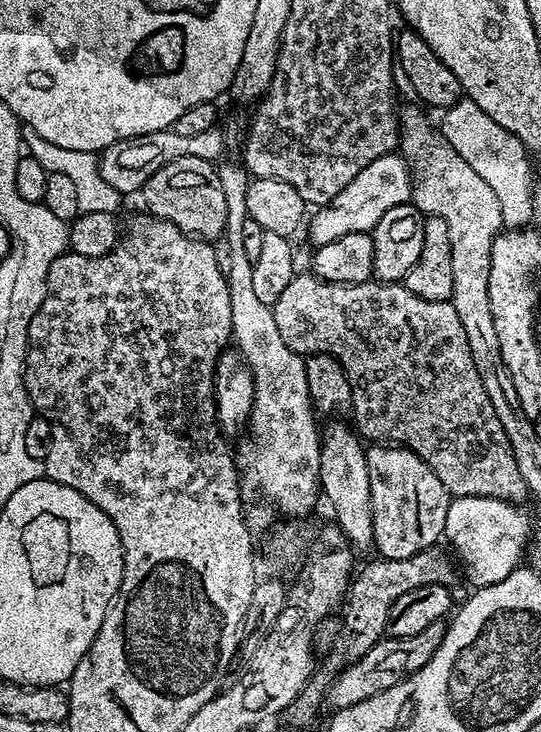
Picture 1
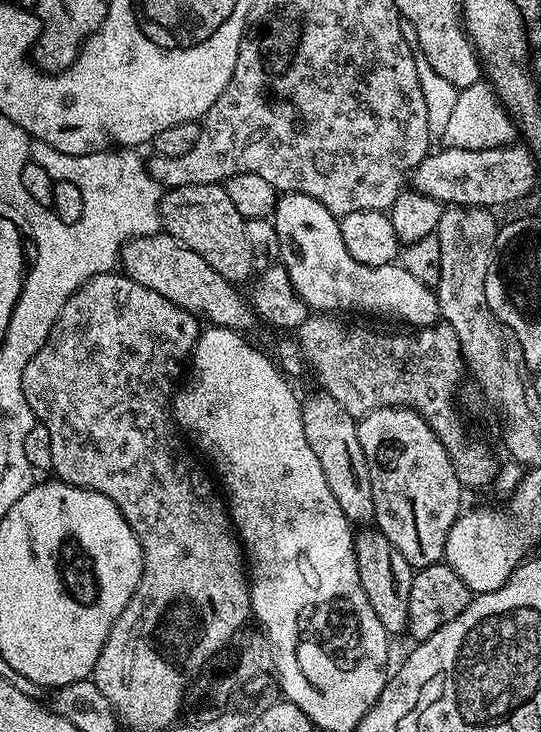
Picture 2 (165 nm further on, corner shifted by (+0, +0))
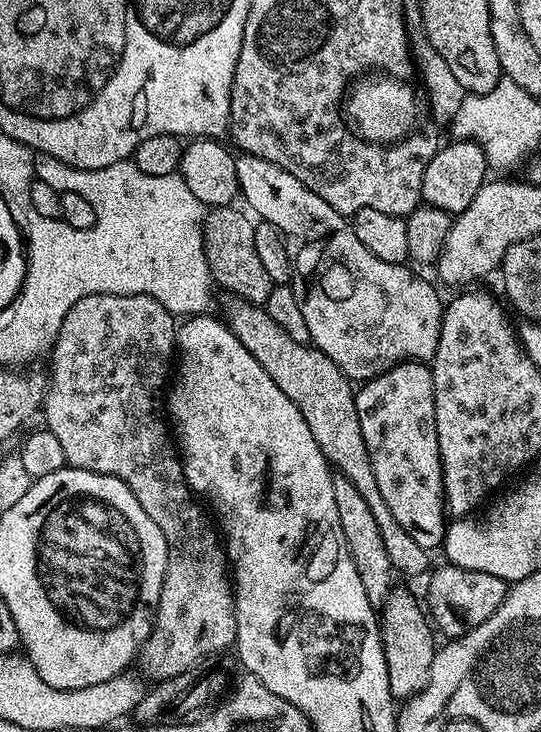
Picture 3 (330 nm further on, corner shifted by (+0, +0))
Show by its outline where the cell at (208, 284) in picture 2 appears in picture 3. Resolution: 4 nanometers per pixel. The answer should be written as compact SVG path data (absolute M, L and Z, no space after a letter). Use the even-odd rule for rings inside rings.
M229 295L224 304L223 319L258 358L258 366L274 378L274 386L298 406L302 418L306 418L306 426L310 426L310 434L314 434L314 442L318 442L318 450L326 457L329 465L341 475L350 478L353 486L357 487L358 494L370 506L374 513L374 519L378 521L378 530L382 533L382 543L386 545L386 555L390 557L393 569L404 576L423 577L429 571L429 549L418 546L402 526L398 526L398 518L390 514L390 506L386 506L382 499L382 490L378 490L378 482L374 479L374 466L370 466L370 454L366 450L366 442L362 438L362 422L358 422L358 410L356 409L356 392L353 381L322 352L313 347L311 343L303 344L294 342L274 318L270 318L267 307L252 304L241 296ZM425 571L425 572L424 572ZM424 572L424 573L423 573Z

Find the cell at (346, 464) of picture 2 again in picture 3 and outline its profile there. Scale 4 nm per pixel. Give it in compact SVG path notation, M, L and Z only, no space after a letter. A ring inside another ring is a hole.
M333 475L334 503L338 505L338 522L342 522L342 534L346 538L346 546L350 550L350 558L354 558L354 570L358 570L358 578L366 590L366 598L370 598L370 606L374 609L383 609L386 598L393 590L392 576L394 569L390 557L386 555L386 545L382 543L382 533L378 530L378 521L370 506L358 494L357 487L353 486L350 478L344 475Z

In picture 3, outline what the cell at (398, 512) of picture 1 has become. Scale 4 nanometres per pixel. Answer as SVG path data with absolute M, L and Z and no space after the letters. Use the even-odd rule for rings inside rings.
M407 359L403 363L393 364L392 367L370 380L363 381L356 392L356 409L358 410L358 422L362 422L362 438L366 442L366 450L370 454L370 466L374 466L374 479L378 482L378 490L382 490L382 499L386 506L390 506L390 514L398 518L398 526L418 542L418 546L429 550L439 549L444 543L446 529L446 509L444 506L444 471L442 470L442 458L438 450L438 430L436 429L436 415L434 414L434 378L432 369L427 363Z

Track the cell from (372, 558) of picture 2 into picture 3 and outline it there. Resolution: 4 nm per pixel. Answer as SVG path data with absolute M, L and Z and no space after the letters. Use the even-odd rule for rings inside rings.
M393 587L386 598L380 620L380 645L384 648L386 674L390 678L390 694L393 700L403 702L409 696L416 696L430 678L430 666L436 657L438 640L432 637L433 625L425 609L416 601L408 588Z

